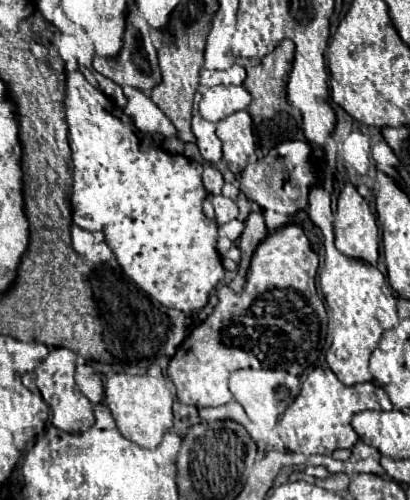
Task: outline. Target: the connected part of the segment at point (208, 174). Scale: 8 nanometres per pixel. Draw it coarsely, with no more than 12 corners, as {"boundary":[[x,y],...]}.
{"boundary":[[205,165],[201,177],[209,195],[221,193],[223,177]]}

